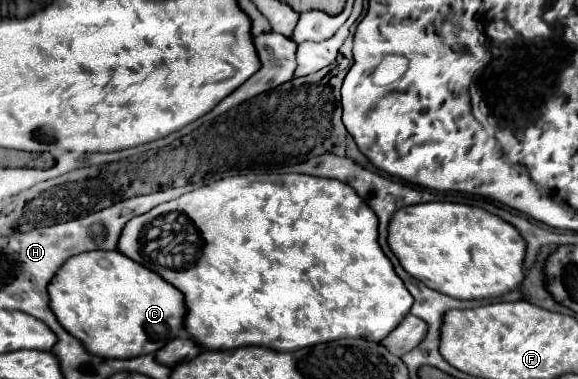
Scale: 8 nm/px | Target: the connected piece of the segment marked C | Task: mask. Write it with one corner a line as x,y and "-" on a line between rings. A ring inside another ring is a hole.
118,250
112,252
84,252
66,260
66,264
56,272
50,286
50,308
56,314
58,322
76,336
90,354
102,358
136,358
160,350
170,340
178,338
184,330
186,302
184,294
176,290
170,282
164,282
152,270
140,266

